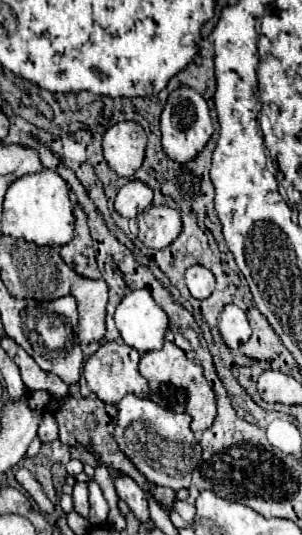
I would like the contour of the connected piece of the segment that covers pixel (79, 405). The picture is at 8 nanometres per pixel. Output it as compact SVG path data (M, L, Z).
M88 396L88 398L64 398L62 404L56 408L54 412L56 420L58 420L58 426L60 426L60 440L64 444L70 444L70 446L88 446L90 440L92 440L92 446L96 448L96 454L100 456L100 460L104 464L108 464L110 468L122 472L122 474L128 474L130 478L134 478L138 482L140 488L144 488L146 492L152 494L152 498L166 510L170 512L172 510L172 504L176 502L176 490L172 488L166 488L166 486L158 486L158 484L152 484L134 464L132 460L118 448L116 440L114 440L114 428L116 428L116 418L118 418L118 408L114 404L106 404L102 402L100 398L96 396Z

